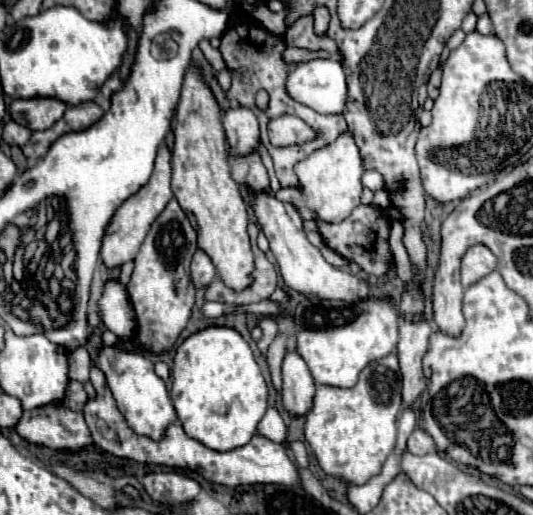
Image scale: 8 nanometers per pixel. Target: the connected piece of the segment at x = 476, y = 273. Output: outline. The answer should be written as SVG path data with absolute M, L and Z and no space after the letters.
M477 243L467 249L467 253L461 259L461 283L463 287L469 287L483 279L487 273L491 273L497 267L497 257L491 253L491 249L483 243Z

